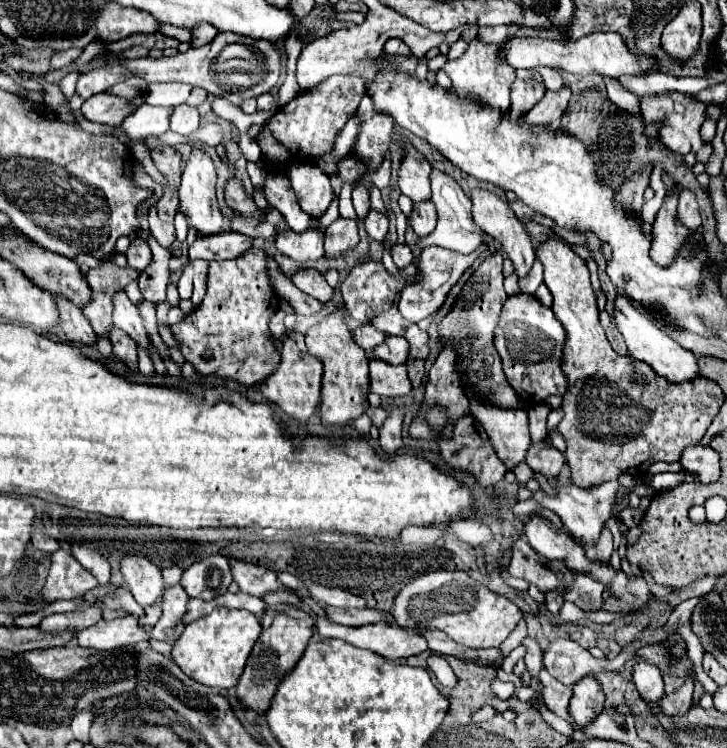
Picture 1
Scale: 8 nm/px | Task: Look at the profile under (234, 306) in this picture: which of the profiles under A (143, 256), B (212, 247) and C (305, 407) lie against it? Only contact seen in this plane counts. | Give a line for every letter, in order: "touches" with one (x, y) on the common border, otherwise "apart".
A: apart
B: touches (231, 258)
C: touches (271, 372)

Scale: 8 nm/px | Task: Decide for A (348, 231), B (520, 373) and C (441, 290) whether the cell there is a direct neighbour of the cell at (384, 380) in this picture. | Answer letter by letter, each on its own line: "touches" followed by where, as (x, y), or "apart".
A: apart
B: apart
C: apart

